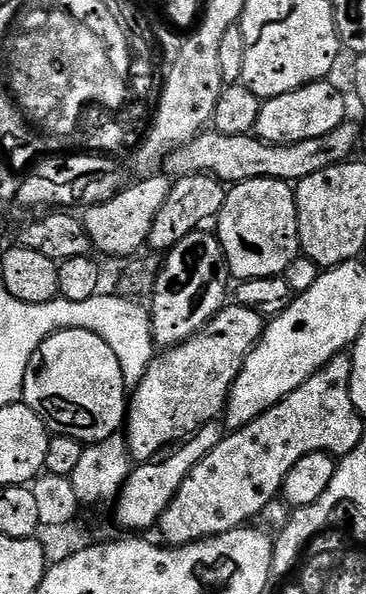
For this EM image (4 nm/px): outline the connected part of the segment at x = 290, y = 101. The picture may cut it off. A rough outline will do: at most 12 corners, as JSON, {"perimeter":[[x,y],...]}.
{"perimeter":[[329,80],[262,101],[256,137],[327,136],[347,118]]}

